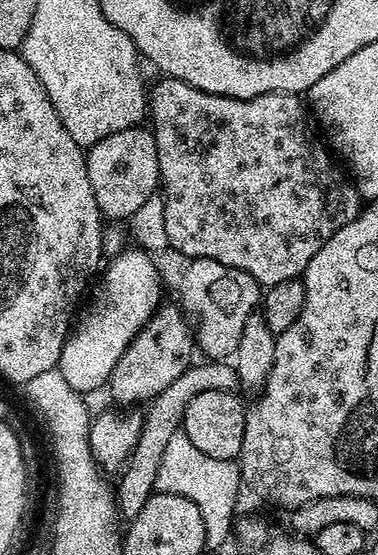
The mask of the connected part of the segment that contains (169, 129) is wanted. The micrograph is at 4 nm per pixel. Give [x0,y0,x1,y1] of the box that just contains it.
[150,76,362,286]

